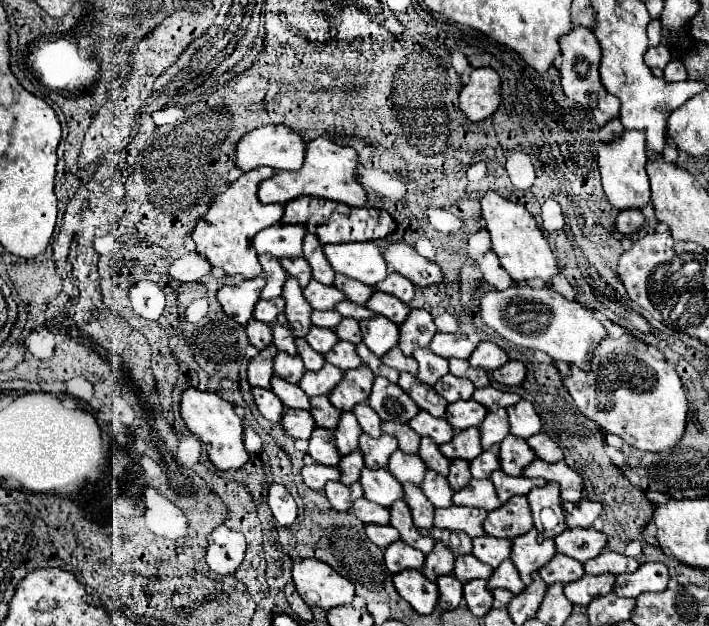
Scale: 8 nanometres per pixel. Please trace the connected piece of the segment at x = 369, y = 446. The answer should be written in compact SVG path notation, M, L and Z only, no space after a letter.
M362 433L358 447L364 453L366 467L382 469L388 465L388 457L398 449L398 443L390 435L380 435L378 439L374 439L374 437L368 437L366 433Z

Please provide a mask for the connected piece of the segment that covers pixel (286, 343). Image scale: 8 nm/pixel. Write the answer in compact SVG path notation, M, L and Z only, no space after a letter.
M280 313L280 317L276 317L276 323L272 325L272 343L278 351L284 351L288 355L296 355L296 345L294 345L294 335L288 327L288 321L286 317Z

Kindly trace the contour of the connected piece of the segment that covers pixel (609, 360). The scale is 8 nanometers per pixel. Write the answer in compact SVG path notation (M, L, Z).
M622 335L620 339L608 339L600 341L600 349L596 349L596 355L592 353L592 369L582 371L572 367L570 375L562 379L564 387L572 395L574 403L578 405L580 413L592 419L598 427L602 427L608 433L618 435L624 443L642 449L642 451L664 451L672 445L676 445L686 429L686 413L688 413L688 401L680 383L680 375L676 373L672 363L666 363L664 359L658 359L650 353L648 345L638 341L634 335Z

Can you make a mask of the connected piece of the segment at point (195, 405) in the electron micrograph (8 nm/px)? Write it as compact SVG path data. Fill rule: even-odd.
M186 389L182 393L180 401L180 415L186 423L186 429L194 433L208 451L210 461L218 471L230 471L230 469L240 469L242 465L248 463L248 453L244 449L242 441L242 419L234 413L234 405L218 397L216 393L210 391L198 391L198 389Z

